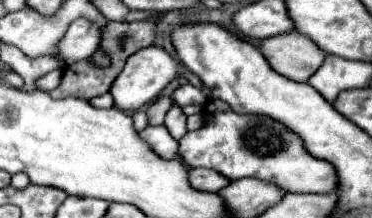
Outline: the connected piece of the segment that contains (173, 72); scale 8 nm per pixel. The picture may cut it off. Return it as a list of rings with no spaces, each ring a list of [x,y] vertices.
[[[151,45],[151,47],[147,47],[147,49],[141,49],[141,51],[137,51],[135,55],[131,55],[131,59],[127,59],[125,69],[121,71],[121,75],[115,79],[115,83],[113,83],[113,87],[111,87],[111,95],[113,95],[115,105],[117,105],[119,109],[123,109],[123,111],[135,111],[135,109],[141,109],[141,107],[147,105],[147,103],[155,101],[155,99],[161,95],[161,91],[163,91],[173,79],[177,79],[177,77],[185,77],[189,83],[197,85],[197,87],[205,91],[209,98],[211,97],[210,91],[208,90],[207,92],[207,88],[191,71],[187,71],[183,65],[179,65],[163,47],[155,47],[155,45]]]

